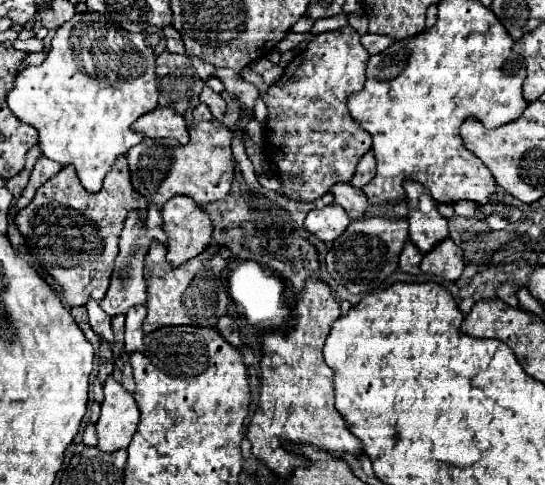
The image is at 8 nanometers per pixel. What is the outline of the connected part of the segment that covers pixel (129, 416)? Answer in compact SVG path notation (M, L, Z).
M112 375L104 383L102 413L96 423L98 447L106 453L126 449L136 433L140 421L140 409L130 391L122 387Z

